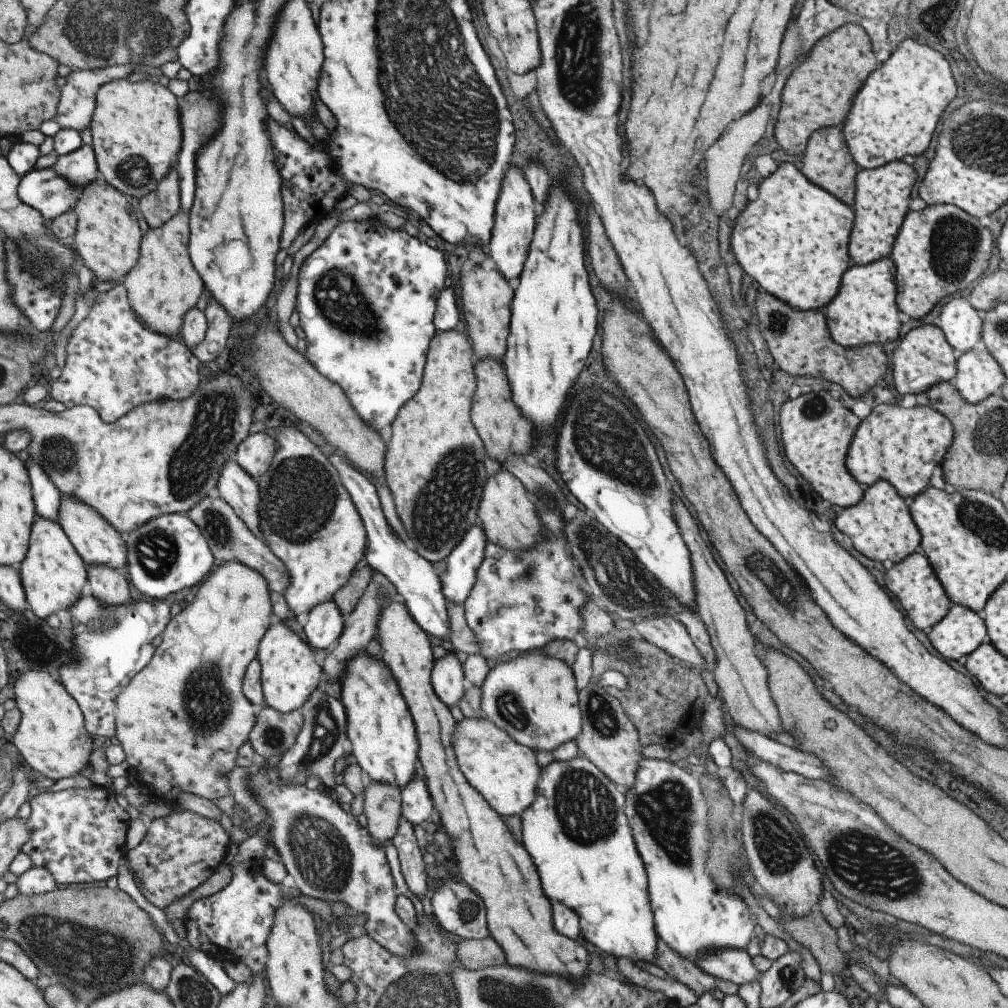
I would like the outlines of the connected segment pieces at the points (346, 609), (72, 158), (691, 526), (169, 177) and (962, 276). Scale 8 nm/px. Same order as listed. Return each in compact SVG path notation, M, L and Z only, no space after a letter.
M367 563L356 567L348 582L333 596L332 600L336 602L336 606L340 608L345 618L356 608L358 601L362 598L372 572L373 569Z
M86 144L70 154L60 155L53 166L56 174L66 178L72 186L86 186L100 178L95 152Z
M674 496L676 506L676 520L682 530L682 538L686 540L690 552L692 552L692 570L694 575L694 590L696 590L696 612L706 625L711 643L716 655L714 666L715 681L722 694L725 708L732 720L752 732L760 732L764 736L774 736L782 732L782 722L776 704L770 698L768 682L766 682L766 666L756 654L756 642L754 636L748 630L744 608L736 600L736 594L732 592L730 584L726 582L724 572L714 562L714 556L704 542L700 528L696 520L690 516L690 512L684 508L684 504Z
M176 170L166 172L166 176L158 182L156 190L139 199L137 209L142 211L149 228L158 228L170 218L174 218L180 211Z
M927 205L918 211L909 210L890 256L898 269L899 310L921 320L944 297L971 289L988 268L993 242L990 229L957 206Z

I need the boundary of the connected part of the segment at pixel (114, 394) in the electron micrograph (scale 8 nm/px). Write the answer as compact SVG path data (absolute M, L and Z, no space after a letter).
M123 284L101 292L88 316L71 331L61 376L48 385L48 396L66 408L89 406L107 423L136 406L158 400L184 400L200 386L200 361L183 343L144 328L132 312Z

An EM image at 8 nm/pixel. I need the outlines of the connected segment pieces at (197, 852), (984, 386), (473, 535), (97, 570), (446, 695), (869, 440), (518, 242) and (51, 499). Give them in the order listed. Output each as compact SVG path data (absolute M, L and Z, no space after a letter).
M174 810L166 818L153 820L143 839L126 858L140 880L140 892L160 909L206 882L226 862L226 848L230 846L230 836L220 820L206 820L186 810Z
M982 340L972 350L957 355L956 368L952 386L966 402L973 405L999 394L1007 381L1000 364Z
M477 523L464 534L456 548L446 557L446 570L439 578L442 594L447 602L462 605L466 602L476 582L477 570L484 560L486 544L486 534Z
M88 565L88 589L91 596L106 606L120 606L131 600L126 577L106 565Z
M446 652L442 658L434 660L431 672L431 685L434 692L446 706L456 706L464 696L467 686L463 664L456 654Z
M878 404L868 418L860 421L848 449L846 466L864 488L885 480L902 498L911 500L929 487L934 468L941 466L955 441L950 419L928 404L917 404L908 409L897 404Z
M510 168L506 170L501 182L500 194L495 206L495 221L492 229L492 238L486 250L491 266L508 281L520 276L522 266L528 258L529 248L534 236L536 226L537 205L536 200L522 174L524 170Z
M29 458L25 464L29 472L37 517L50 518L50 522L58 522L61 492L38 462Z

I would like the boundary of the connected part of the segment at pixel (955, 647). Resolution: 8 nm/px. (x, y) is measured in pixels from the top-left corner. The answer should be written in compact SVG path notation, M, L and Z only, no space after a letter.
M953 603L927 636L932 646L946 659L960 661L984 642L987 628L981 614Z

